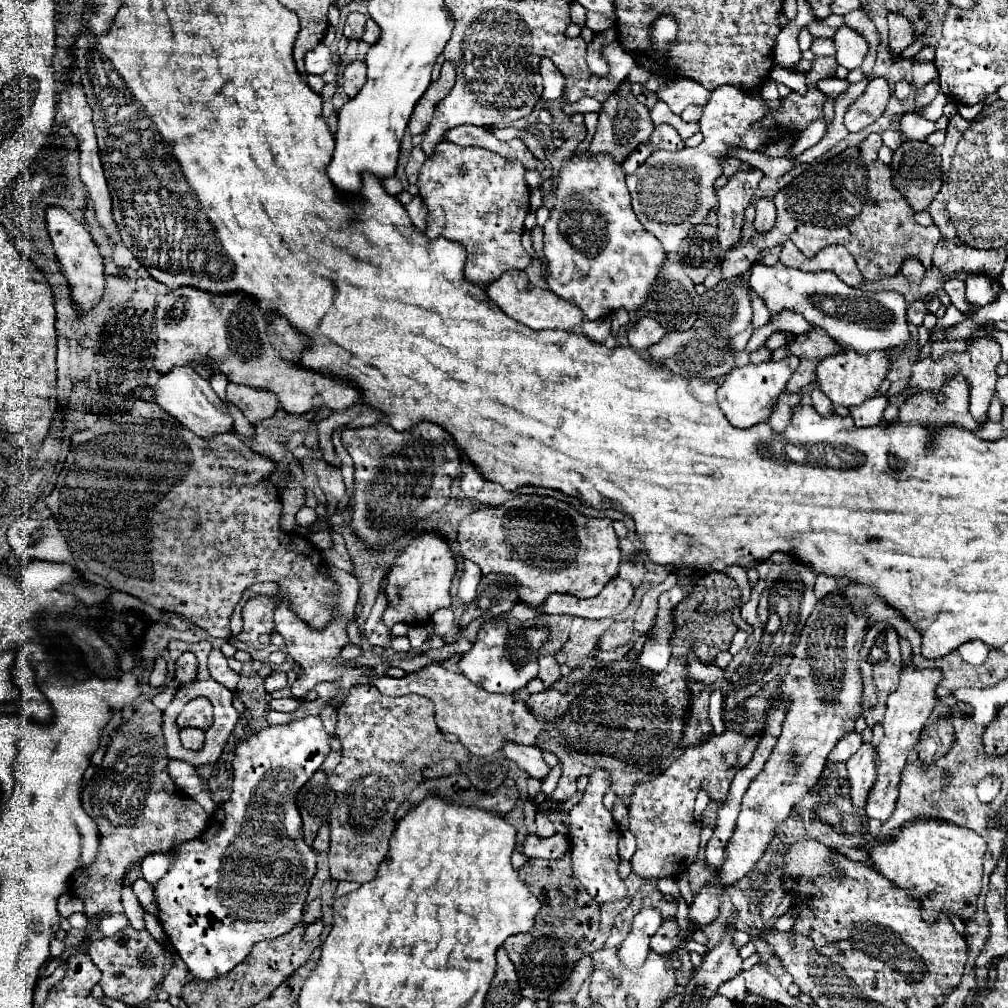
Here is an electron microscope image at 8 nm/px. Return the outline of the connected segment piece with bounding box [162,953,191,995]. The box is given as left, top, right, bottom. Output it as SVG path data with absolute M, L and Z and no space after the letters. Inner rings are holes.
M177 953L173 954L173 958L173 965L162 981L162 989L168 995L180 995L182 985L186 985L186 981L190 981L191 973Z

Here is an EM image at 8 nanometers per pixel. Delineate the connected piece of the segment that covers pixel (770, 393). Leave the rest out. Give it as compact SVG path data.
M786 357L782 361L766 361L766 363L758 363L752 365L749 363L742 367L736 367L732 373L728 373L726 377L722 377L722 385L718 389L718 403L720 409L724 411L726 419L734 425L734 427L752 427L760 421L766 421L772 413L770 405L778 399L778 395L786 389L788 379L792 377L792 373L798 369L800 361L798 357Z

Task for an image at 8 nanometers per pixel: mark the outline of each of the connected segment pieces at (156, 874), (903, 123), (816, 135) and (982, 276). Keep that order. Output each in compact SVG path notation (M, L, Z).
M152 853L148 855L144 861L142 861L142 877L148 881L148 883L156 883L170 867L170 863L174 861L176 857L172 853Z
M906 113L902 119L900 119L900 129L902 129L902 135L906 139L916 139L916 141L924 141L930 133L936 131L934 123L916 115L916 113Z
M824 117L812 121L812 125L808 125L808 129L804 129L804 133L794 141L794 145L786 153L786 157L798 157L800 153L804 153L812 145L816 145L826 135L826 131L828 131L828 121Z
M972 273L966 279L966 299L974 305L988 305L992 301L996 301L998 293L992 289L992 277L986 273Z

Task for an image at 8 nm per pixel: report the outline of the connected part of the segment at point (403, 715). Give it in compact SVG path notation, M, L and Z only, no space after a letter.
M356 685L336 711L336 737L342 743L342 761L328 777L328 785L336 795L330 813L330 877L368 883L376 877L378 865L388 853L388 839L396 827L394 811L424 779L420 771L440 759L468 761L468 751L464 745L444 739L434 723L434 705L426 697L384 697L372 685Z

